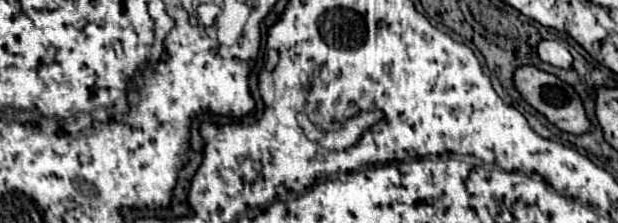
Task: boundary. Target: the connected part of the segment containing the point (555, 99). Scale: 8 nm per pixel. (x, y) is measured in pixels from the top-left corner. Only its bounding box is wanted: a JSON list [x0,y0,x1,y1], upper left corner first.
[513,65,591,135]

